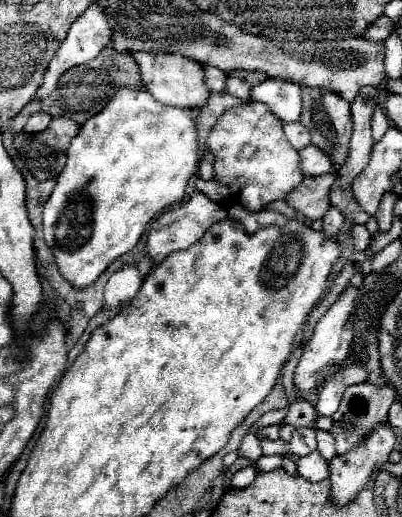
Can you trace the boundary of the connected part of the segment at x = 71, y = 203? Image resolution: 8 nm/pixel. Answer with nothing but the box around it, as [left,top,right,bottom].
[43,87,201,287]

